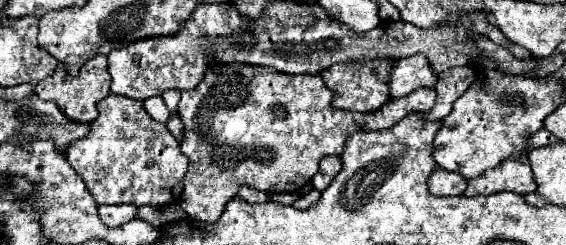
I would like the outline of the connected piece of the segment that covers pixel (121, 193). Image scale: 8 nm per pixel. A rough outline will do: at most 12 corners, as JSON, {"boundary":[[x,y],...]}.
{"boundary":[[142,100],[66,150],[98,204],[178,202],[188,162]]}

